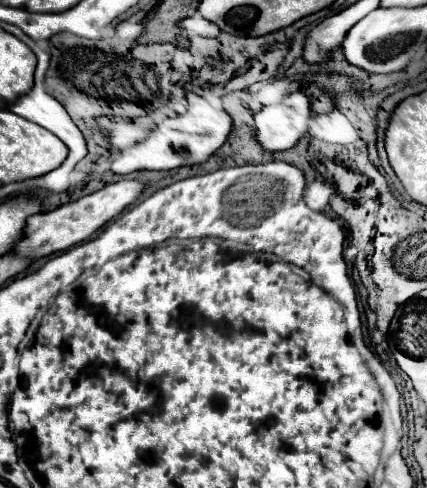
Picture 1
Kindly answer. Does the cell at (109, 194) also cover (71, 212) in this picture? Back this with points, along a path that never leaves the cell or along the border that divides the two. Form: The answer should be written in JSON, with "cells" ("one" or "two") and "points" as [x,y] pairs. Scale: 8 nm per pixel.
{"cells":"one","points":[[92,214]]}

